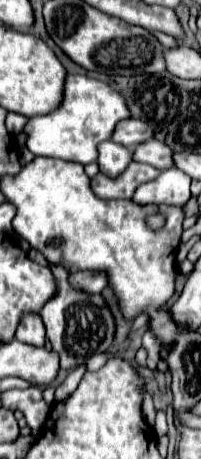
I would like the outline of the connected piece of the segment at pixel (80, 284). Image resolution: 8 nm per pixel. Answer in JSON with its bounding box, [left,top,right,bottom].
[69,272,107,294]

